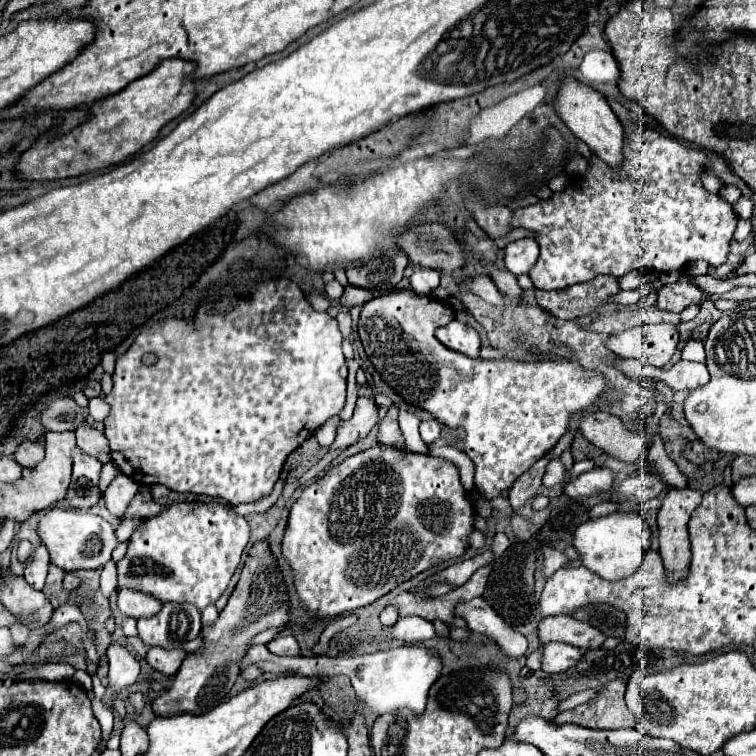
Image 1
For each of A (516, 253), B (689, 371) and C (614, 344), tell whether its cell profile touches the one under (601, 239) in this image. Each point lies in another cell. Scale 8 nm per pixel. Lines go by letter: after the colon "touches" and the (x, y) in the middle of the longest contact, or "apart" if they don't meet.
A: touches (538, 254)
B: apart
C: apart

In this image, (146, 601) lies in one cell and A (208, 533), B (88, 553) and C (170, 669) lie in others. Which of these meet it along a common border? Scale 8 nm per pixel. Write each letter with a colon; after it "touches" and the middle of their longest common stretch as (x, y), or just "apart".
A: touches (142, 592)
B: apart
C: apart

